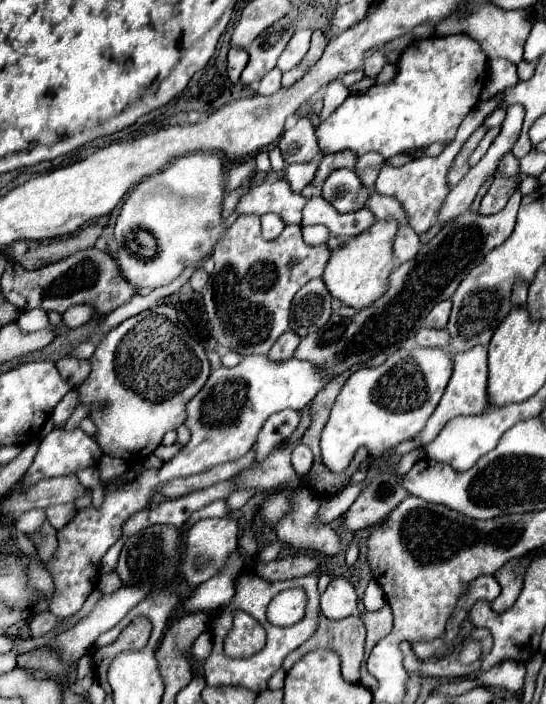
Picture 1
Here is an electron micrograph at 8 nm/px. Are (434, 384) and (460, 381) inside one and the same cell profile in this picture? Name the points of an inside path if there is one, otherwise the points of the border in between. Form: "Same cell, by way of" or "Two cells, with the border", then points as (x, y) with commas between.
Two cells, with the border (416, 439), (419, 432), (422, 432), (427, 420), (436, 410), (436, 405), (439, 405), (445, 393), (445, 388), (451, 379), (454, 366), (452, 354)

